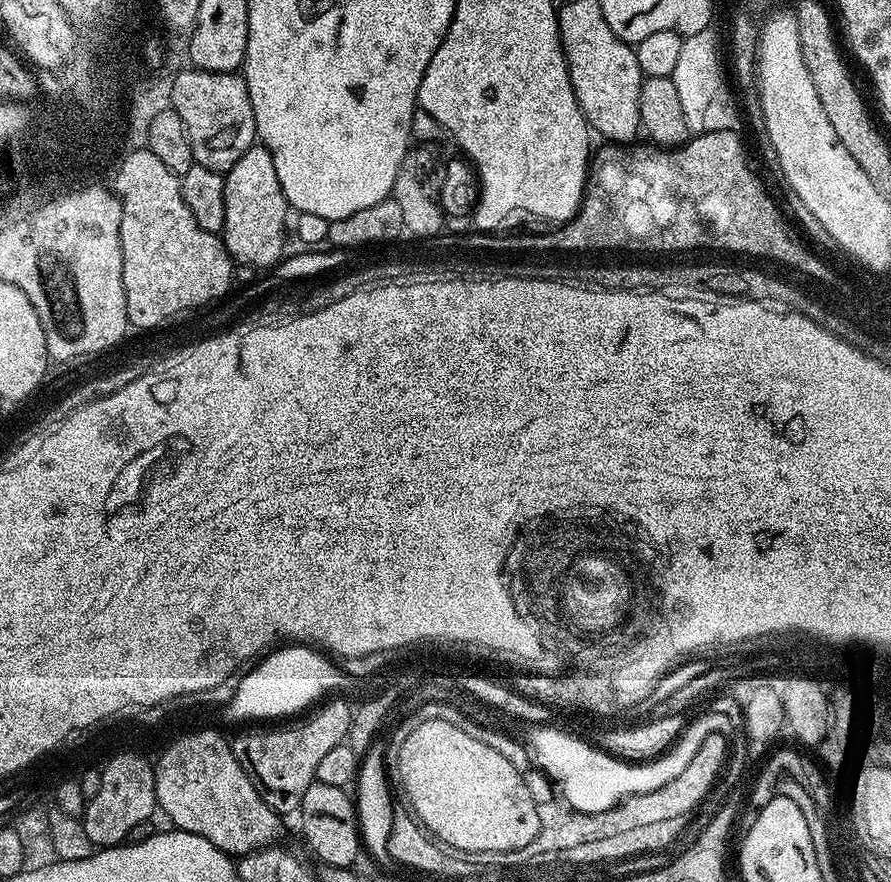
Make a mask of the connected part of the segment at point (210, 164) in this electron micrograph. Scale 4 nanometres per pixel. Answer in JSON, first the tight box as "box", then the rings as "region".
{"box":[170,70,258,174],"region":[[[193,70],[182,77],[173,75],[170,85],[177,89],[176,95],[170,99],[170,107],[176,111],[178,118],[182,118],[193,161],[221,174],[231,170],[234,162],[238,162],[238,158],[242,158],[242,154],[246,154],[246,150],[253,147],[258,140],[254,110],[243,75],[236,72],[214,72],[208,75],[205,70],[201,73]]]}

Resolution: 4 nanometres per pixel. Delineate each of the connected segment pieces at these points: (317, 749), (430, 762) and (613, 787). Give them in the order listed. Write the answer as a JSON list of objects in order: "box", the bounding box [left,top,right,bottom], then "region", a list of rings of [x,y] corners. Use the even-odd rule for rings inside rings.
[{"box":[231,726,330,814],"region":[[[299,726],[292,728],[280,728],[277,732],[244,732],[237,740],[231,741],[232,752],[238,758],[242,770],[254,782],[258,794],[267,804],[281,814],[287,812],[295,813],[299,809],[302,798],[310,785],[316,783],[316,771],[318,762],[314,758],[323,758],[330,750],[330,738],[322,738],[320,734],[314,736],[314,732],[308,732],[306,736],[302,734]]]},{"box":[398,720,540,852],"region":[[[434,720],[414,733],[410,747],[404,748],[404,752],[406,755],[398,758],[398,761],[404,765],[405,771],[405,775],[398,779],[399,783],[404,786],[404,792],[408,795],[404,796],[416,819],[437,841],[450,843],[451,846],[457,847],[459,850],[490,852],[516,851],[528,845],[535,845],[536,836],[540,832],[540,818],[533,789],[531,787],[528,789],[527,782],[520,777],[522,775],[521,769],[515,768],[510,762],[506,762],[506,758],[502,758],[502,754],[498,754],[498,750],[486,746],[486,742],[478,742],[478,738],[470,738],[470,734],[466,734],[466,730],[462,730],[457,724]]]},{"box":[531,726,691,812],"region":[[[536,726],[531,729],[532,748],[540,759],[540,764],[560,783],[564,791],[563,799],[570,808],[579,812],[601,812],[607,808],[615,808],[622,800],[637,796],[650,790],[658,790],[658,786],[666,786],[670,778],[676,778],[686,768],[691,756],[691,749],[669,747],[654,760],[629,762],[617,760],[603,749],[588,740],[565,730],[563,727]]]}]

